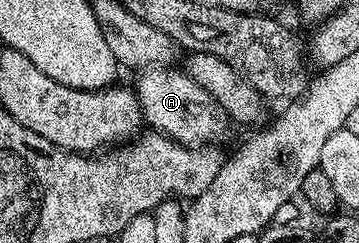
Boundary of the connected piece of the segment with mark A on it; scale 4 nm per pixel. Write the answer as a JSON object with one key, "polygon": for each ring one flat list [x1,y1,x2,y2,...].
{"polygon":[[158,65,142,70,141,75,135,84,137,93,137,100,141,105,141,113,146,124,149,123,154,132,160,133,168,137,168,139,175,139,179,143,186,145,209,145,224,133,228,127,231,127,230,120,227,118,225,110,213,100,211,93,207,93,207,89,203,89,199,85,195,85,195,81,191,81,191,77,186,75,184,70,177,69,169,65]]}

